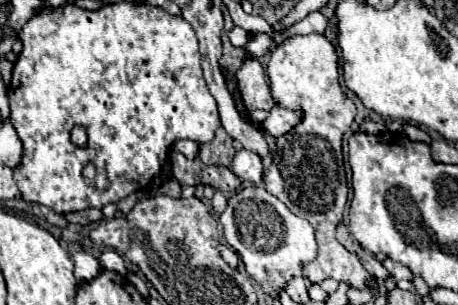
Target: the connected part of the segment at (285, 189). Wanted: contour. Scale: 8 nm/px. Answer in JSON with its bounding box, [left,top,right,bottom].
[264,33,372,289]

